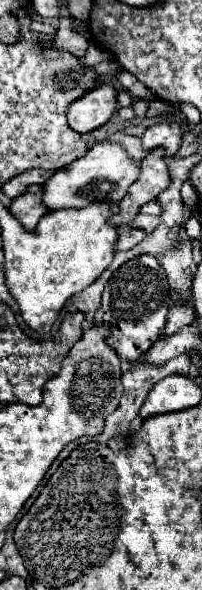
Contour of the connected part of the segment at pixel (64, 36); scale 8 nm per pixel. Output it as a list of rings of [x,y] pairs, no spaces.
[[[64,18],[60,24],[60,30],[56,34],[56,38],[52,42],[38,42],[44,48],[66,48],[70,50],[74,56],[82,58],[86,48],[88,48],[88,40],[84,36],[78,36],[76,32],[70,30],[72,26],[72,18]]]

